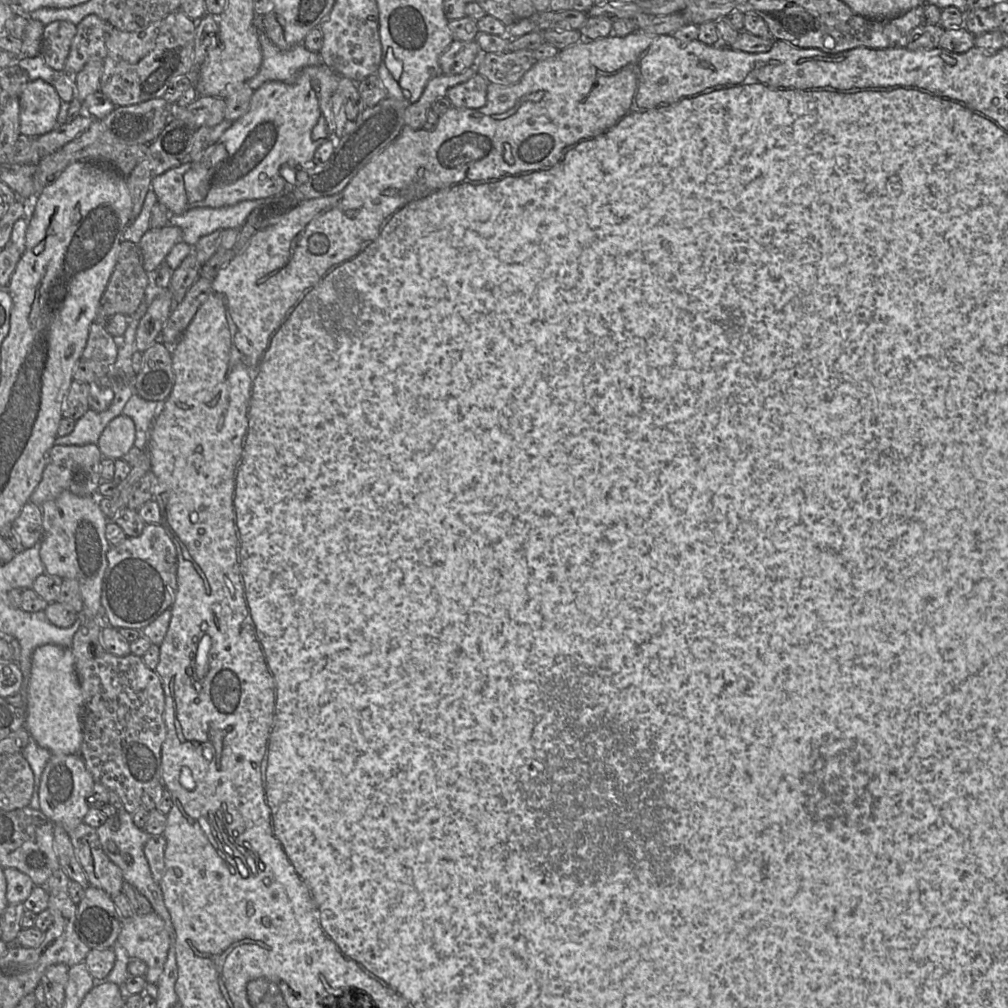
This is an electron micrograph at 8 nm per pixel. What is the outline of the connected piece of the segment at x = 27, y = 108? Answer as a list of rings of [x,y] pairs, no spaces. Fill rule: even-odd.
[[[42,79],[29,81],[18,96],[20,105],[20,134],[37,137],[57,125],[61,98],[54,86]]]

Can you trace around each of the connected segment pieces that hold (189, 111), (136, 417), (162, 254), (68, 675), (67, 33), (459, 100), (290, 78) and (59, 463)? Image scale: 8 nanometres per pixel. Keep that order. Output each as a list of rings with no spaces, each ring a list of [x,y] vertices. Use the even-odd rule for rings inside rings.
[[[198,96],[190,104],[171,105],[170,119],[192,122],[195,127],[218,125],[225,119],[226,103],[224,99],[211,96]]]
[[[134,393],[123,409],[123,414],[134,421],[136,430],[134,446],[140,450],[147,451],[150,430],[161,404],[145,400]]]
[[[173,225],[149,229],[138,243],[145,271],[150,274],[165,262],[175,244],[182,241],[182,230]]]
[[[55,644],[37,647],[32,655],[25,728],[37,744],[53,754],[80,754],[83,736],[83,695],[71,648]]]
[[[54,21],[44,27],[40,56],[54,71],[64,70],[75,34],[76,25],[69,21]]]
[[[476,73],[468,81],[451,87],[446,97],[451,107],[478,109],[486,103],[486,93],[489,82]]]
[[[256,15],[254,19],[262,50],[262,63],[257,74],[246,82],[253,90],[268,81],[293,83],[304,67],[322,64],[319,53],[309,51],[303,42],[288,50],[275,46],[266,35],[262,17]]]
[[[98,444],[86,445],[54,445],[50,451],[49,462],[46,465],[42,478],[31,494],[29,501],[42,506],[45,502],[69,491],[77,496],[96,496],[102,481],[100,465],[103,455]]]

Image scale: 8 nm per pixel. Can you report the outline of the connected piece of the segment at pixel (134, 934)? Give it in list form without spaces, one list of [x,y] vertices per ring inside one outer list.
[[[155,912],[145,915],[135,914],[132,917],[124,918],[116,941],[124,947],[130,959],[137,958],[146,963],[145,980],[149,984],[155,984],[164,970],[170,946],[170,935],[162,918]]]

